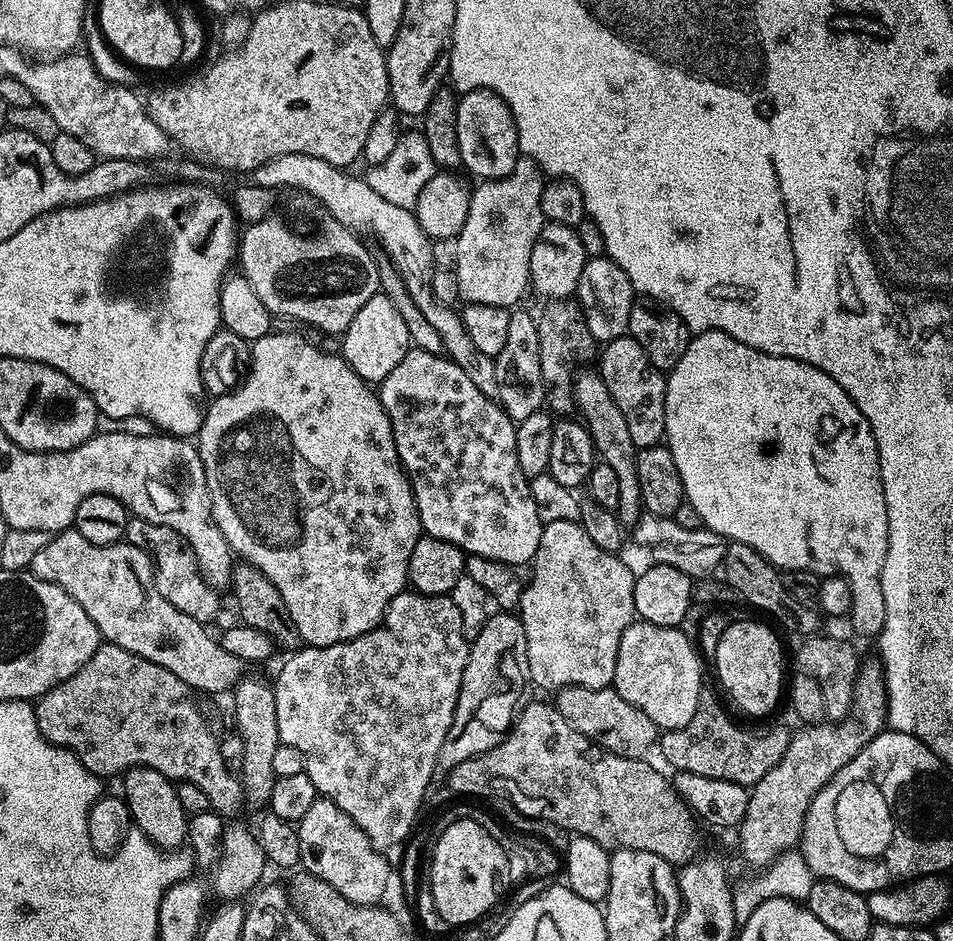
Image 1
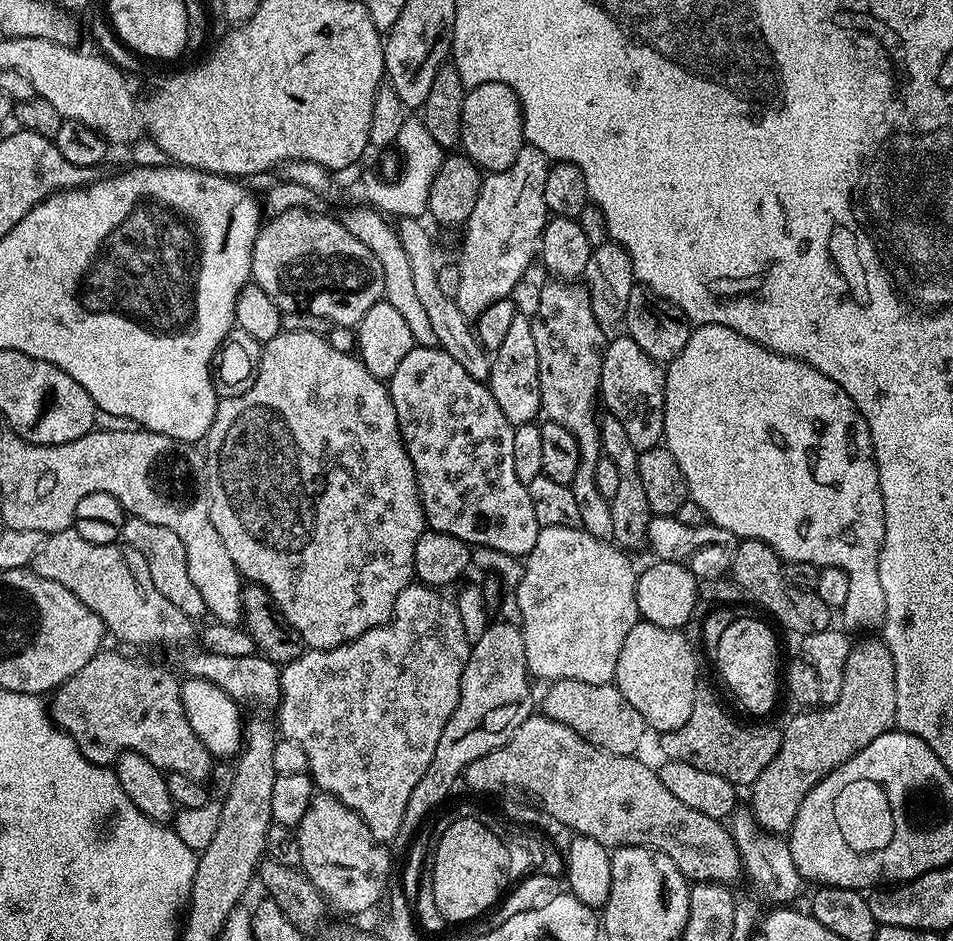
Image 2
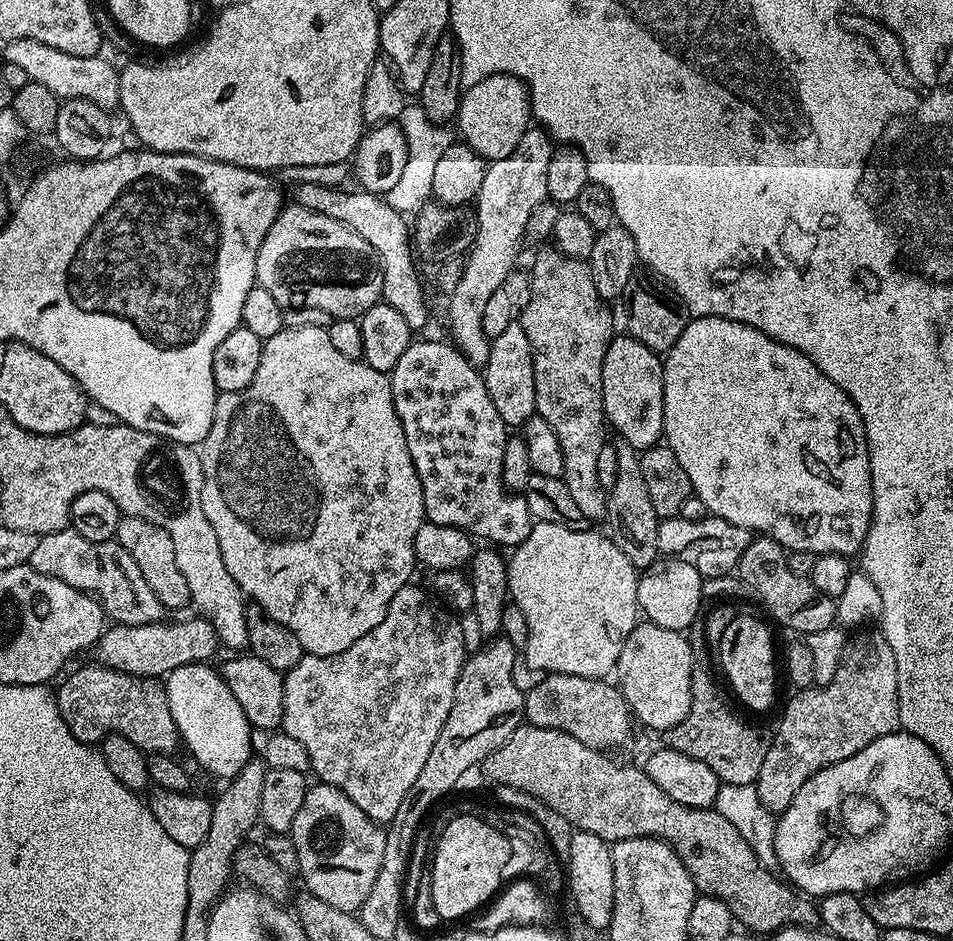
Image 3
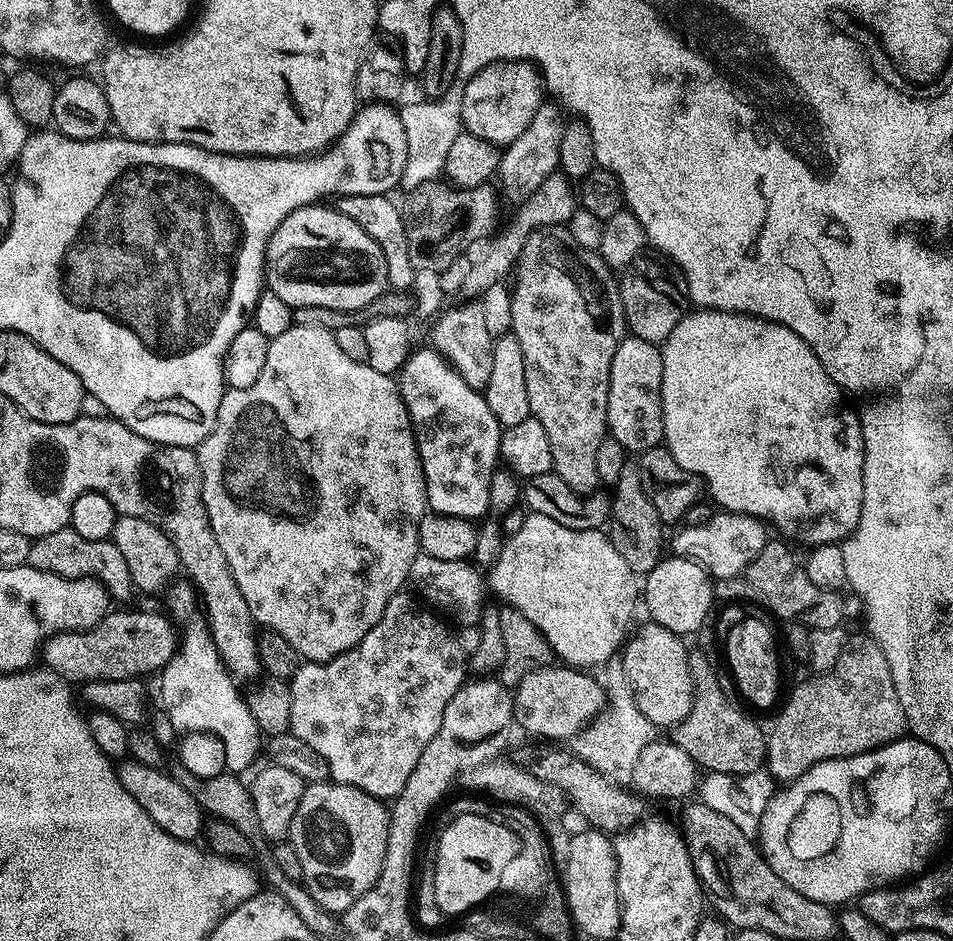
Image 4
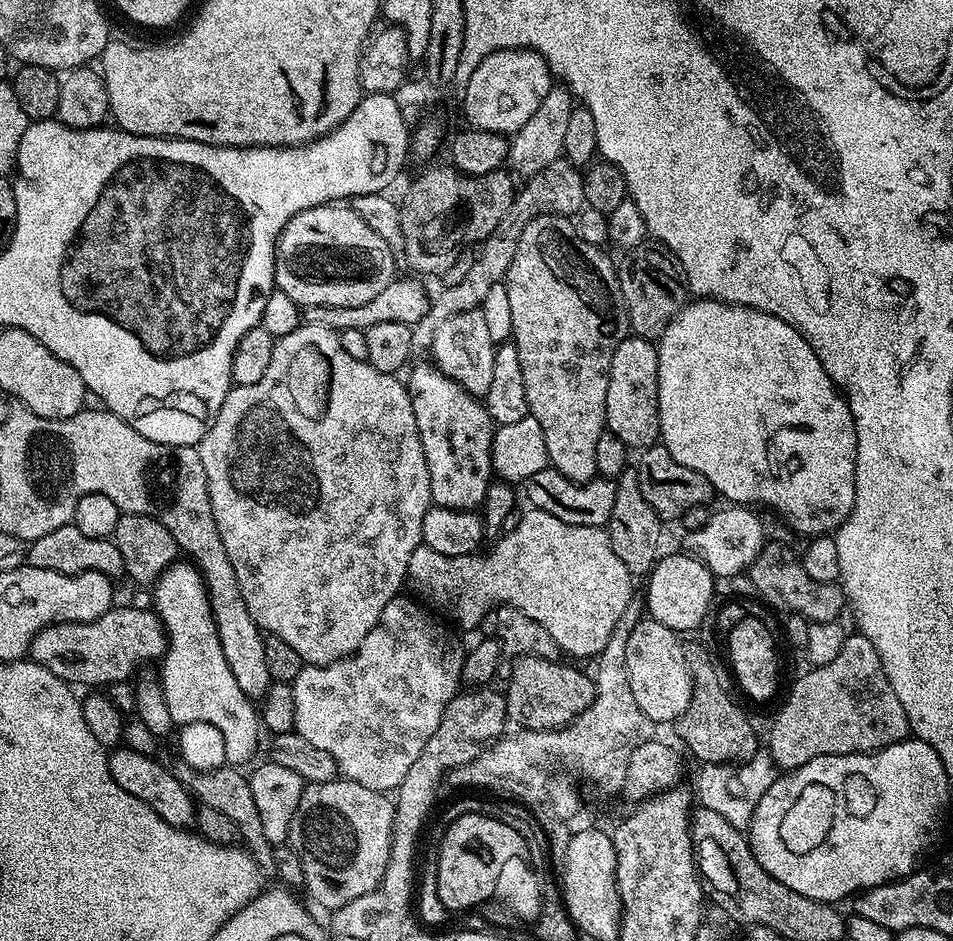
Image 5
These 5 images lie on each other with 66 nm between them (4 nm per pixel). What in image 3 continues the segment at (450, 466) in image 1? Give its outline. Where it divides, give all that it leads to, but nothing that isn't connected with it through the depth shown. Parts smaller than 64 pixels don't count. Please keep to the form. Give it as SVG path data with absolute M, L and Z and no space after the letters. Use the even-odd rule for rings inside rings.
M418 340L412 342L402 358L398 359L397 365L391 370L390 379L394 406L406 434L406 446L422 482L427 523L461 528L477 541L492 546L505 544L505 549L511 550L527 538L534 521L524 495L509 492L502 478L509 425L504 424L498 410L494 410L494 402L490 402L490 394L477 365L471 364L455 343Z

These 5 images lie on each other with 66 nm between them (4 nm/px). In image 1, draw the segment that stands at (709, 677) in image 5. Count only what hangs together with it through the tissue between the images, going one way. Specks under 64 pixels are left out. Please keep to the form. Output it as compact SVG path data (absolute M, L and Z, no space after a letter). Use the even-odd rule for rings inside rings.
M708 690L701 691L700 705L694 710L694 718L686 726L665 731L658 740L658 752L676 772L702 774L702 778L722 778L751 786L757 784L786 754L790 732L784 728L772 728L769 732L743 732L718 705L716 696Z

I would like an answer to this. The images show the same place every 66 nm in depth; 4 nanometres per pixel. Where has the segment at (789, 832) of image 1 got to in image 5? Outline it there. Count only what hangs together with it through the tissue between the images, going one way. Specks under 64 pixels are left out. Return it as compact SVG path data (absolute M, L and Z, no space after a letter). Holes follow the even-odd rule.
M859 634L845 635L844 645L838 654L838 658L834 658L834 662L826 662L826 666L812 666L807 669L792 684L792 689L788 692L788 697L784 700L784 705L776 712L776 717L772 720L772 729L768 732L768 748L767 751L772 757L773 765L780 770L791 770L802 766L806 762L810 762L814 758L822 758L823 756L859 756L869 752L881 752L884 748L894 746L898 742L909 739L910 729L908 727L908 719L906 718L906 710L902 710L902 702L898 702L898 694L894 694L894 690L890 686L890 682L886 678L886 670L882 666L882 662L878 658L878 650L874 650L874 642L870 642L870 638Z

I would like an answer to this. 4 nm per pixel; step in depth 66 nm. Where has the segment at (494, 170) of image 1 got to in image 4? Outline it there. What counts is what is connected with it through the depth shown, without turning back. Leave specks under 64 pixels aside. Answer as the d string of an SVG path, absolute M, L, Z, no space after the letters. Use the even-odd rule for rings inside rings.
M503 60L478 70L467 83L461 112L463 127L488 144L507 146L530 126L530 118L545 100L546 89L533 65L522 60Z

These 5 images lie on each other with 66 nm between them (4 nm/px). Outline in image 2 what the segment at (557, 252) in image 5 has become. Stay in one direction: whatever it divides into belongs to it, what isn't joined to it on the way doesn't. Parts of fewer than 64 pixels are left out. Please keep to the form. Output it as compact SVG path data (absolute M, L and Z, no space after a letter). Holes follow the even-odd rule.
M548 282L540 292L536 316L531 317L534 343L538 350L538 386L540 411L547 419L566 426L578 442L578 474L570 485L574 503L578 505L580 527L594 538L611 541L614 521L610 514L610 500L598 492L595 467L602 457L600 425L598 423L598 397L606 345L605 329L601 327L591 309L588 291L576 282Z

